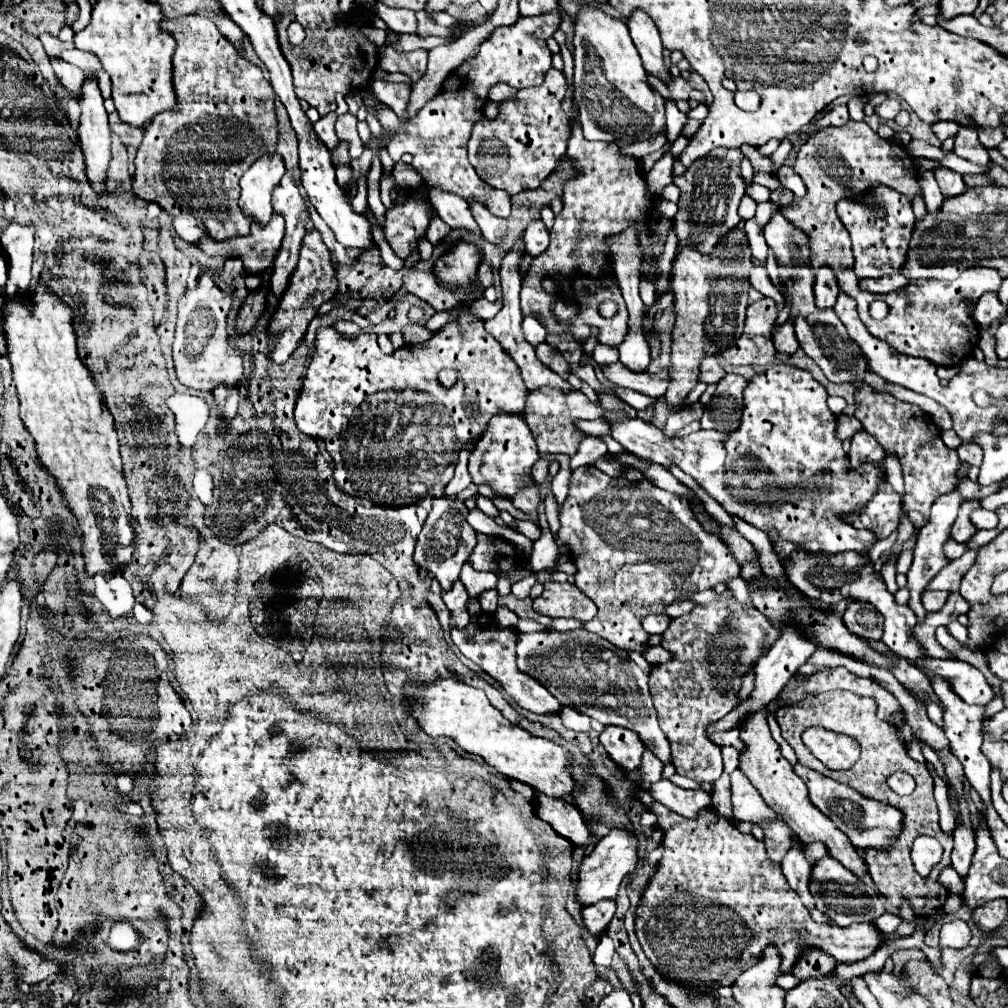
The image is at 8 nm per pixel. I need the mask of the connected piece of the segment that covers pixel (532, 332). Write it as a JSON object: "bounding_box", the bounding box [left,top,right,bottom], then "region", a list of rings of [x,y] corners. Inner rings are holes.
{"bounding_box":[523,317,547,345],"region":[[[523,317],[523,335],[525,339],[531,343],[531,345],[537,345],[537,343],[543,343],[545,341],[545,335],[547,335],[547,329],[543,329],[543,325],[533,319],[533,317]]]}

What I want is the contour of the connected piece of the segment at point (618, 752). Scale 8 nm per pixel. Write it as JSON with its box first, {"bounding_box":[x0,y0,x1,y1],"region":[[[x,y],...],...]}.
{"bounding_box":[599,727,645,769],"region":[[[607,727],[599,735],[601,745],[609,753],[609,757],[623,765],[625,769],[637,769],[641,765],[641,755],[645,751],[645,745],[641,737],[631,729],[619,729],[619,727]]]}

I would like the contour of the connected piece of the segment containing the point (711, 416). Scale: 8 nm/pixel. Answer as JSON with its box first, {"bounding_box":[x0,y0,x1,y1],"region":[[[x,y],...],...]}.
{"bounding_box":[701,373,747,431],"region":[[[727,373],[719,383],[711,401],[705,405],[701,427],[717,431],[733,431],[741,421],[743,389],[747,381],[737,373]]]}

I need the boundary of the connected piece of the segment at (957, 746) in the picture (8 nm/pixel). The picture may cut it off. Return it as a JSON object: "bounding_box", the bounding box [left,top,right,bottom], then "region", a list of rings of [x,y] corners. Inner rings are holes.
{"bounding_box":[925,673,991,805],"region":[[[925,673],[931,681],[931,687],[935,689],[935,695],[939,697],[941,705],[943,705],[943,731],[949,739],[949,745],[951,745],[951,753],[961,761],[963,769],[965,769],[965,777],[967,781],[975,787],[975,791],[979,793],[981,797],[981,803],[983,805],[991,805],[991,789],[989,789],[989,771],[991,771],[991,765],[987,761],[987,757],[983,757],[981,753],[981,729],[983,729],[983,707],[969,707],[963,699],[959,699],[959,695],[951,689],[951,685],[947,685],[947,681],[943,681],[941,677],[935,677],[933,673]]]}

